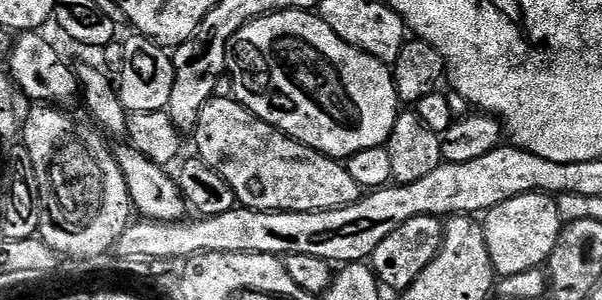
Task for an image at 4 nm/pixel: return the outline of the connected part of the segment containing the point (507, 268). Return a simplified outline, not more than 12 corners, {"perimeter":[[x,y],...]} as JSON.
{"perimeter":[[524,194],[485,211],[487,256],[506,278],[544,267],[558,199]]}

